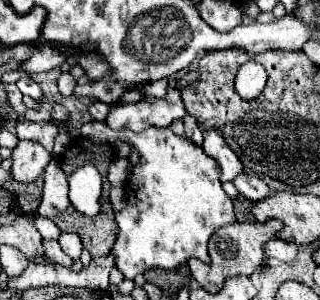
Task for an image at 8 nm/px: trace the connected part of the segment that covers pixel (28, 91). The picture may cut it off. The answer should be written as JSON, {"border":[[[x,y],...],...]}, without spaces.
{"border":[[[23,76],[23,78],[17,82],[17,86],[19,86],[19,90],[21,90],[25,96],[31,96],[33,100],[41,100],[41,98],[43,98],[43,92],[41,92],[41,88],[37,86],[37,82],[31,80],[31,78],[27,78],[27,76]]]}

